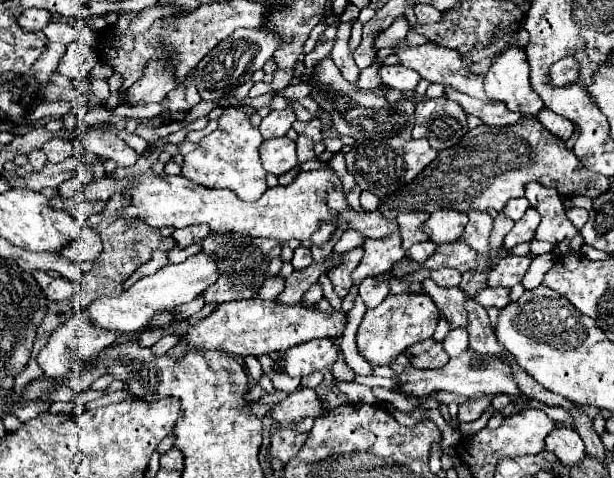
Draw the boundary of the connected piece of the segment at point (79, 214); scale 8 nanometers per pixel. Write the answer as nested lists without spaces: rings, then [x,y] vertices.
[[[54,197],[54,199],[50,201],[50,205],[56,207],[56,209],[68,209],[80,225],[82,225],[90,215],[100,213],[100,211],[104,209],[104,201],[88,201],[88,199],[84,199],[84,197],[82,197],[82,199],[74,197],[74,199],[68,199],[68,201],[64,201],[64,199],[60,199],[60,197]]]

